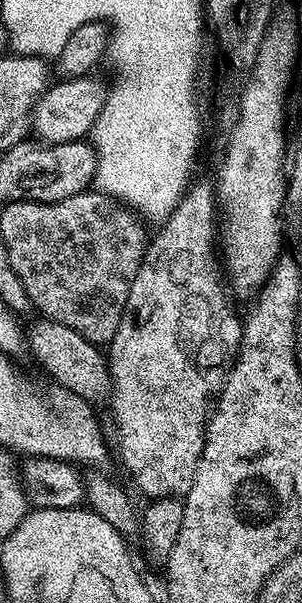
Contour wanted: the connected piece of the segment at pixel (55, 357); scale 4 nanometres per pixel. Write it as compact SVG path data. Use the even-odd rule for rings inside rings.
M39 319L39 324L29 325L28 348L36 359L42 363L42 368L55 380L59 388L66 388L72 394L78 394L93 406L100 406L112 396L110 382L110 366L108 356L99 345L88 342L76 330L68 330L68 326L60 326L60 322Z

